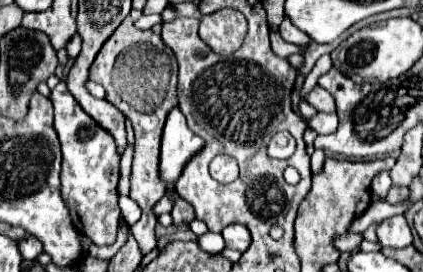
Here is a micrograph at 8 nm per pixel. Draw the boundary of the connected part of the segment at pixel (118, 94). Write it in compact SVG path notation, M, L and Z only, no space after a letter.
M125 17L115 33L105 41L103 49L91 65L89 79L103 85L107 101L113 103L135 129L135 157L131 171L131 193L129 197L143 209L141 219L131 225L131 235L137 239L143 253L155 249L155 225L157 217L151 207L163 197L167 185L159 177L159 145L167 113L177 107L177 61L171 49L163 45L163 39L153 31L141 31L135 27L131 17Z

